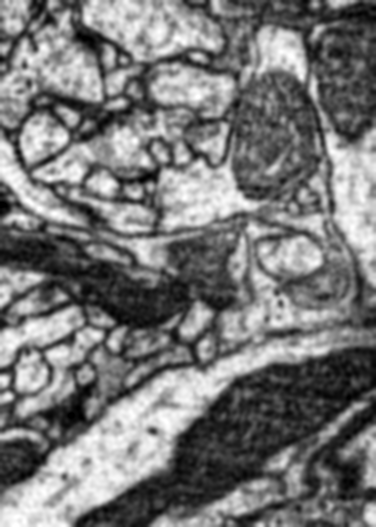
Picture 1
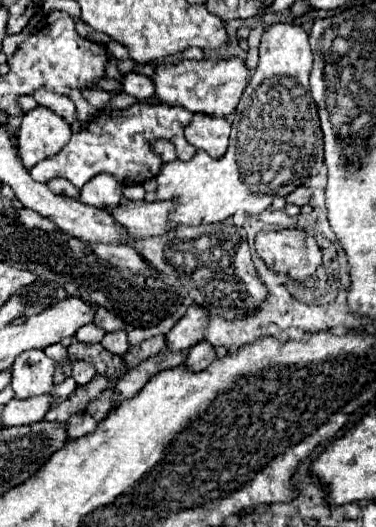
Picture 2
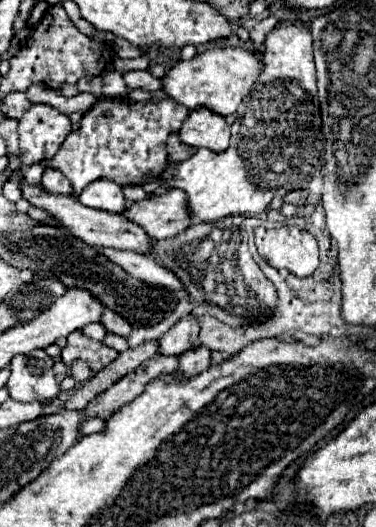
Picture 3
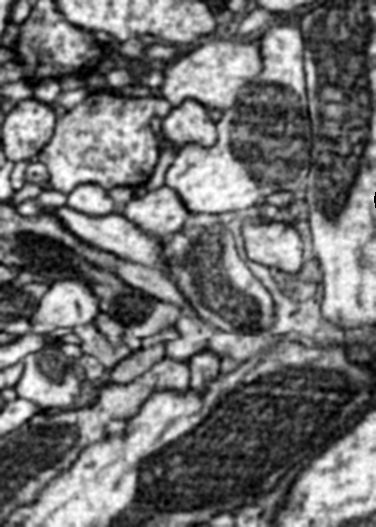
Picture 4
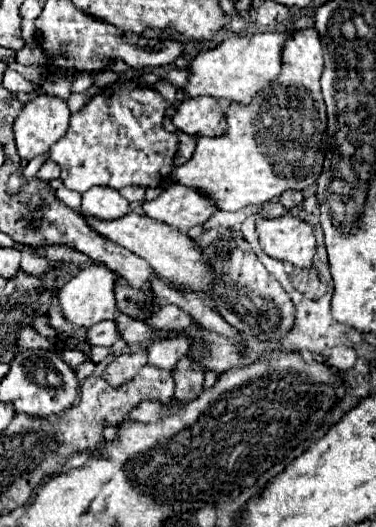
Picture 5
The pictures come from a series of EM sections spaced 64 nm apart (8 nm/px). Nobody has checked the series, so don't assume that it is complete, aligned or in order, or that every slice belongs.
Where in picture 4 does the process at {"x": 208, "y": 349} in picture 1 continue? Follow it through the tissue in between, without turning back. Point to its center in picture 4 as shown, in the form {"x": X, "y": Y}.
{"x": 205, "y": 366}

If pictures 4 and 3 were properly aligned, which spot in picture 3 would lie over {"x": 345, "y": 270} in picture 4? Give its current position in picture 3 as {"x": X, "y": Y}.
{"x": 359, "y": 269}

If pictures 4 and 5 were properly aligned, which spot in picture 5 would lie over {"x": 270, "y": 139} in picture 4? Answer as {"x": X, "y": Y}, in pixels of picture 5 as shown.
{"x": 284, "y": 138}

